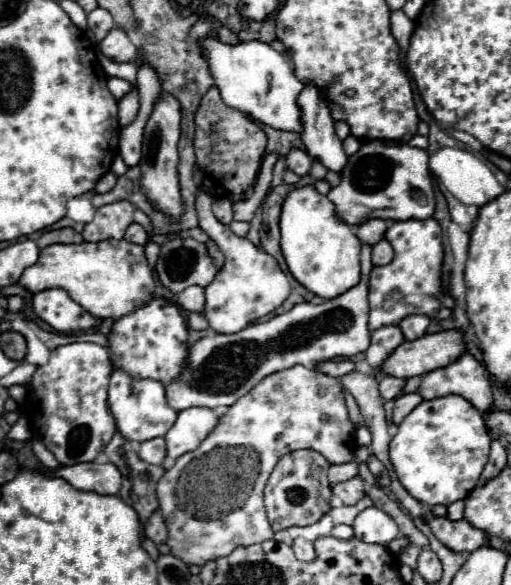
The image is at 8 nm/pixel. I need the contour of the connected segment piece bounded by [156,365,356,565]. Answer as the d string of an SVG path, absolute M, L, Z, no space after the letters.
M294 365L286 371L276 371L264 377L244 397L228 407L214 431L198 445L198 449L184 453L158 481L156 493L168 527L166 545L170 547L170 553L182 559L186 565L204 565L206 561L228 557L238 547L250 547L272 539L274 531L266 519L262 491L278 459L296 449L314 449L332 465L346 463L354 457L354 433L356 429L348 421L344 389L338 377L310 371L304 365Z

